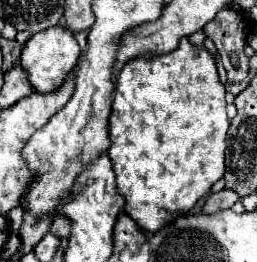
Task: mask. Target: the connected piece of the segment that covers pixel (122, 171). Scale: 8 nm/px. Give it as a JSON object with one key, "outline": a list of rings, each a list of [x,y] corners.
{"outline":[[[184,37],[180,45],[154,59],[134,59],[124,65],[118,75],[112,113],[108,117],[110,135],[110,161],[116,173],[116,191],[124,197],[124,211],[142,229],[156,233],[176,217],[188,213],[210,187],[224,177],[224,151],[226,151],[226,87],[218,79],[216,63],[204,47],[194,47]]]}

